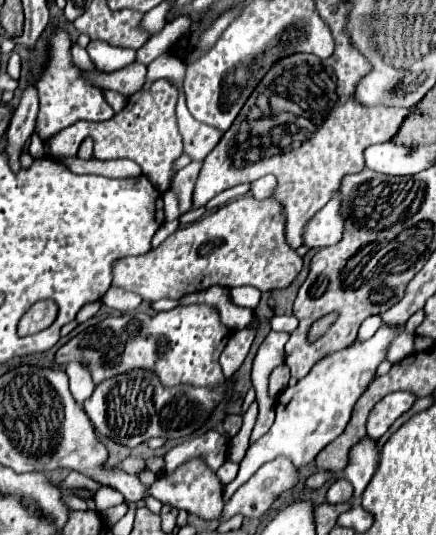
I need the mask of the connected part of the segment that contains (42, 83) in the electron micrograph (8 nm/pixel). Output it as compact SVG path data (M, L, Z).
M56 29L50 37L50 59L46 63L44 73L36 81L38 97L40 97L40 111L36 121L36 131L46 141L46 137L52 137L54 133L62 131L64 127L76 123L78 119L86 121L106 121L114 115L112 107L104 101L102 89L86 81L80 73L80 69L72 63L70 55L70 39L68 33L62 29Z

